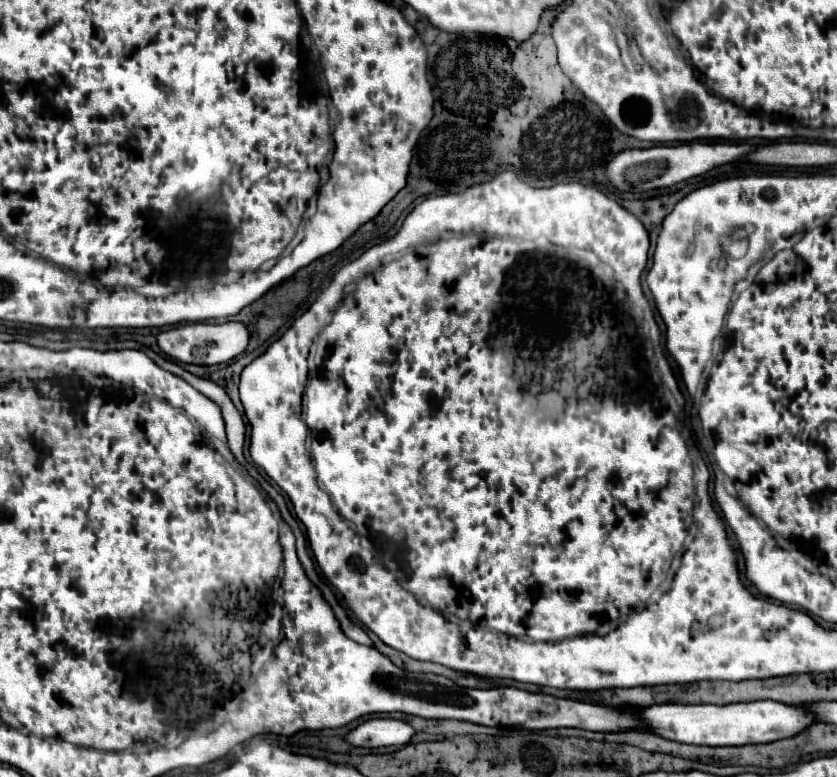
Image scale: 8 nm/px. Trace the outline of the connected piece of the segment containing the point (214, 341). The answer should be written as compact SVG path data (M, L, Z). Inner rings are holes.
M227 322L227 324L185 324L179 328L171 328L171 330L163 330L157 336L157 344L159 348L185 364L223 364L231 358L235 358L237 354L241 354L247 348L249 342L249 332L241 322Z

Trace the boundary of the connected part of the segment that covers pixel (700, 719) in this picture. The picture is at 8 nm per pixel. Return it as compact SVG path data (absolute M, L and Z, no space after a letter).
M773 700L737 702L727 706L717 704L657 704L639 708L639 718L645 724L645 732L663 736L667 740L701 746L745 746L775 742L795 736L815 722L815 718L799 706L789 706Z

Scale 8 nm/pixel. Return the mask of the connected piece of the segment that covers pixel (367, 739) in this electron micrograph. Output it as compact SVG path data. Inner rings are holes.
M373 718L359 724L347 734L347 742L363 748L383 748L383 746L405 746L415 736L415 730L393 718Z

